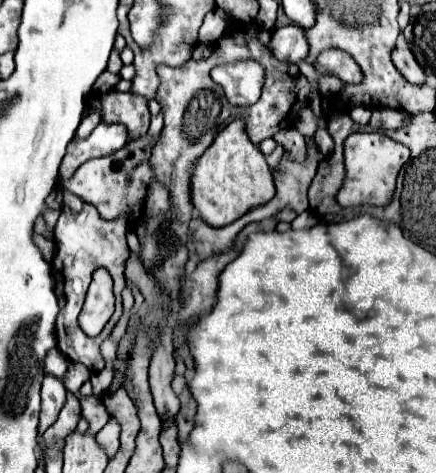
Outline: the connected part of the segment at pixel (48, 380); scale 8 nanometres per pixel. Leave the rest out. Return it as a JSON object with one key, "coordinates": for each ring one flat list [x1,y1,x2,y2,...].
{"coordinates":[[46,375,42,381,42,411,40,411,40,427,38,433,44,435,44,431,56,423,60,409,66,403,66,389,60,379]]}

